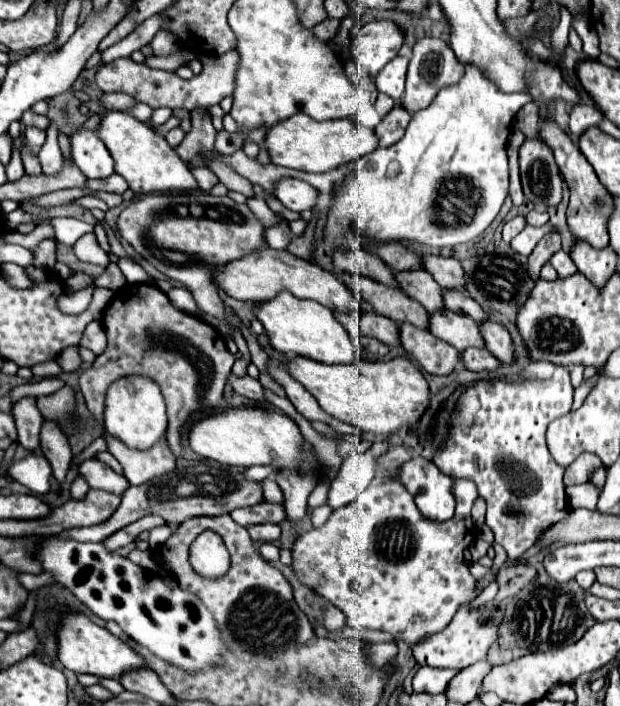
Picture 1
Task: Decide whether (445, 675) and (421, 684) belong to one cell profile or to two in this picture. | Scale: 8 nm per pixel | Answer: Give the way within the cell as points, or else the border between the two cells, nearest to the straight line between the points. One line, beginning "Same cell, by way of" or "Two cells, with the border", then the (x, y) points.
Same cell, by way of (421, 682)

